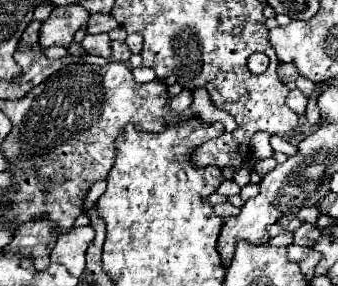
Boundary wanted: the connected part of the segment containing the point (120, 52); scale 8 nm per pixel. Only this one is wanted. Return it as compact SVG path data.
M111 42L111 60L117 60L117 62L123 62L127 64L131 58L131 50L127 48L125 42Z

